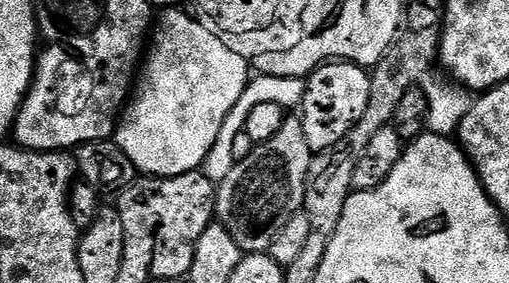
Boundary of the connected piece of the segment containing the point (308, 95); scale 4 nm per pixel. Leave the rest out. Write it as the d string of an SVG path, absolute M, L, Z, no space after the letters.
M330 61L322 63L312 75L305 79L305 96L299 108L299 118L303 125L303 133L307 136L307 145L315 153L331 149L363 117L367 109L367 101L371 101L371 75L364 67L358 63L347 63L344 61Z

